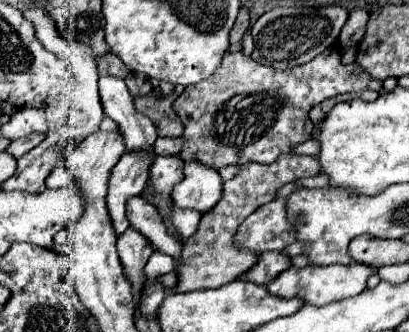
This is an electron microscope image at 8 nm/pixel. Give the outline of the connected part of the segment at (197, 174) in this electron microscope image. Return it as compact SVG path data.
M186 162L184 164L184 180L174 186L174 202L180 208L192 208L198 212L208 212L216 202L222 198L222 178L216 170L208 166L200 166L200 162Z

